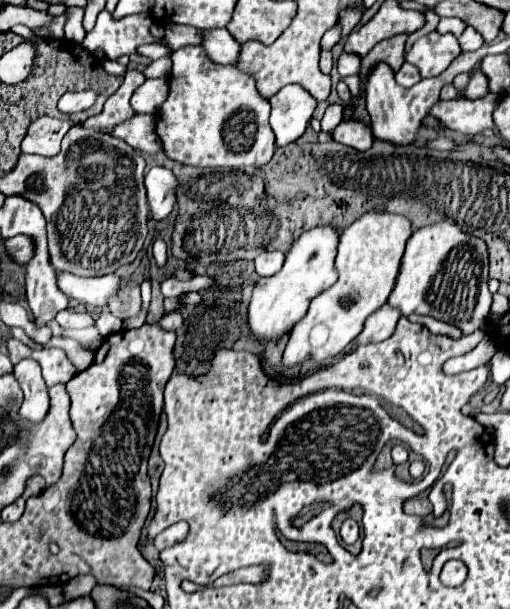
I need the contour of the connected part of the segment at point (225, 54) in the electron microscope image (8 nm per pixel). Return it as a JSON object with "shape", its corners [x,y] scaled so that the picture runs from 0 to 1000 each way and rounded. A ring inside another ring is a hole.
{"shape":[[[441,46],[398,49],[394,59],[398,59],[394,76],[418,102],[429,102],[429,105],[461,105],[465,102],[473,72],[461,62],[453,62],[453,56]]]}

